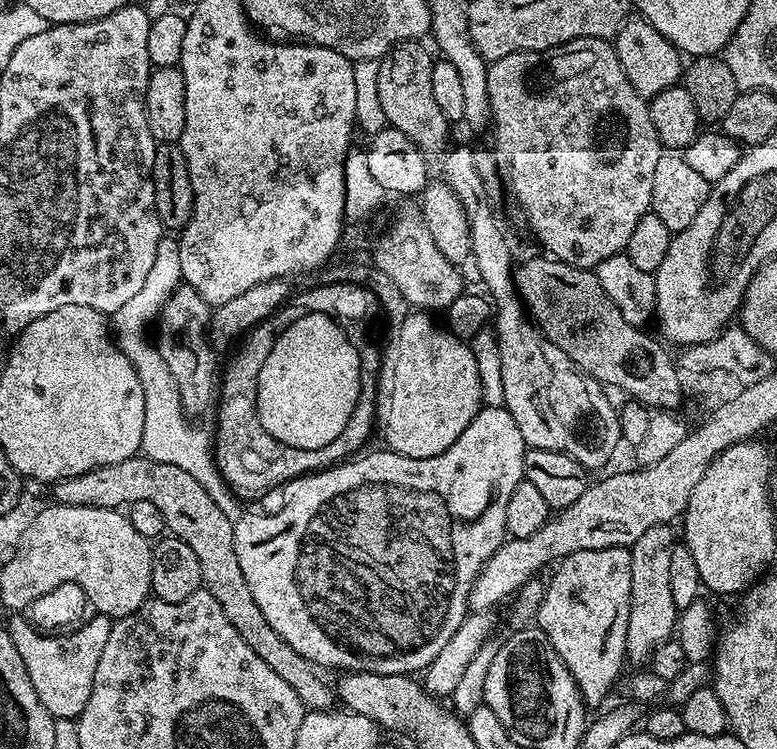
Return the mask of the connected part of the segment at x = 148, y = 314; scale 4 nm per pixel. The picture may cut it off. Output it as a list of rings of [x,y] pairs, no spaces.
[[[165,234],[161,236],[160,241],[158,242],[158,251],[154,253],[154,263],[150,266],[148,275],[144,281],[142,281],[142,287],[128,299],[123,306],[118,306],[118,310],[114,313],[111,313],[110,316],[110,328],[114,333],[114,343],[117,348],[122,350],[122,354],[126,354],[126,358],[130,358],[130,362],[134,366],[134,370],[138,374],[138,382],[142,382],[142,394],[144,395],[144,401],[146,402],[146,418],[144,419],[144,443],[142,448],[156,448],[156,456],[180,456],[180,468],[184,464],[196,464],[196,472],[200,472],[202,466],[214,466],[215,464],[202,464],[204,462],[204,434],[202,434],[201,429],[196,428],[184,428],[184,423],[189,423],[190,418],[182,410],[182,398],[178,394],[178,386],[174,386],[174,378],[170,374],[170,369],[167,368],[166,362],[162,362],[160,357],[160,352],[156,349],[155,343],[150,339],[150,332],[148,336],[148,327],[153,327],[154,321],[159,317],[162,306],[166,302],[166,298],[173,293],[173,290],[180,285],[182,282],[182,277],[180,271],[182,270],[182,254],[180,253],[180,242],[175,235]]]

